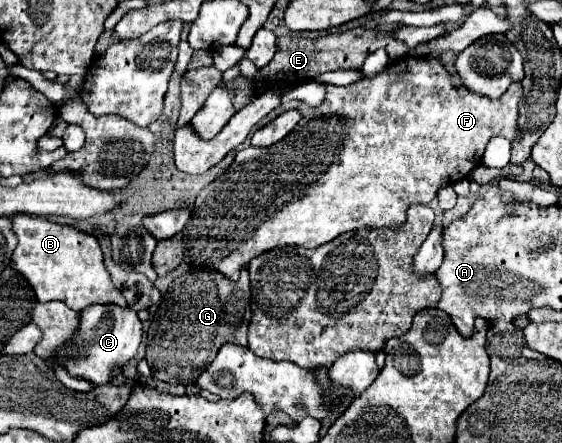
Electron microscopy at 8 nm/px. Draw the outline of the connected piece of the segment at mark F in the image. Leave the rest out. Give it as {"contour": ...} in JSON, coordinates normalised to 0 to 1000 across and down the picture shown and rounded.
{"contour":[[[715,129],[701,142],[694,142],[683,160],[676,160],[665,174],[644,174],[641,183],[616,192],[616,196],[598,196],[598,192],[580,192],[580,219],[573,228],[573,237],[555,242],[541,228],[530,233],[530,251],[537,255],[534,278],[523,287],[523,296],[516,305],[509,305],[502,318],[480,327],[480,332],[438,332],[431,341],[420,345],[420,359],[413,363],[413,372],[406,377],[406,386],[399,395],[391,395],[384,409],[377,409],[367,427],[356,431],[356,440],[349,445],[349,467],[342,472],[338,485],[338,503],[327,512],[324,535],[331,549],[331,576],[327,585],[345,598],[370,598],[381,603],[384,612],[395,612],[395,621],[409,625],[409,630],[423,630],[423,616],[434,598],[445,594],[445,585],[466,567],[488,562],[488,558],[505,558],[505,553],[537,553],[537,558],[566,558],[577,553],[591,540],[598,540],[601,530],[616,526],[616,521],[630,521],[641,512],[708,512],[719,503],[719,476],[730,458],[762,458],[776,445],[776,431],[783,422],[794,418],[808,418],[822,404],[829,404],[836,395],[836,386],[843,377],[851,377],[851,368],[858,363],[861,336],[868,327],[868,318],[879,305],[897,305],[907,318],[915,318],[918,309],[929,309],[932,300],[922,291],[922,237],[929,228],[929,187],[918,183],[911,187],[900,210],[886,223],[868,223],[861,214],[851,214],[843,205],[836,205],[826,192],[808,196],[808,187],[801,183],[801,165],[794,160],[794,151],[783,142],[779,129]]]}

